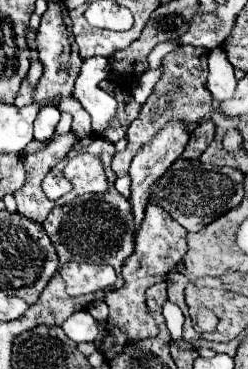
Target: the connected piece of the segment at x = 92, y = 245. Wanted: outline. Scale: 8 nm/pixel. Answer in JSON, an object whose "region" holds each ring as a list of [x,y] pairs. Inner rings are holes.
{"region":[[[91,134],[87,138],[77,140],[77,144],[73,144],[71,152],[61,162],[65,160],[66,166],[69,158],[76,156],[77,152],[89,152],[89,154],[97,154],[101,158],[107,173],[107,180],[109,180],[109,188],[103,196],[81,196],[67,206],[53,208],[53,212],[49,212],[47,220],[43,222],[43,228],[45,228],[47,236],[51,238],[61,264],[67,260],[79,260],[79,262],[89,262],[89,264],[111,264],[119,272],[125,258],[129,258],[129,254],[133,252],[135,236],[129,236],[129,214],[125,214],[121,204],[117,204],[117,200],[113,200],[113,196],[119,194],[114,186],[117,176],[111,168],[115,146],[111,142],[101,140],[99,136]],[[63,226],[73,226],[73,228],[63,228]]]}

